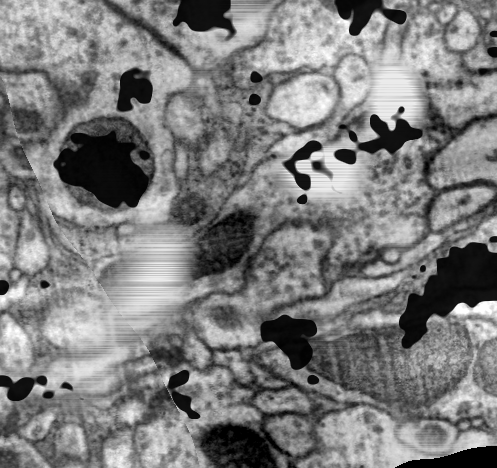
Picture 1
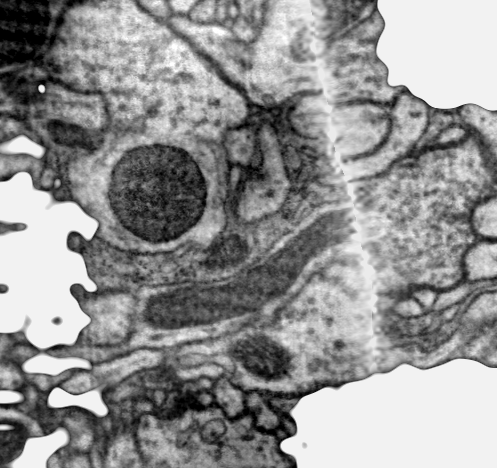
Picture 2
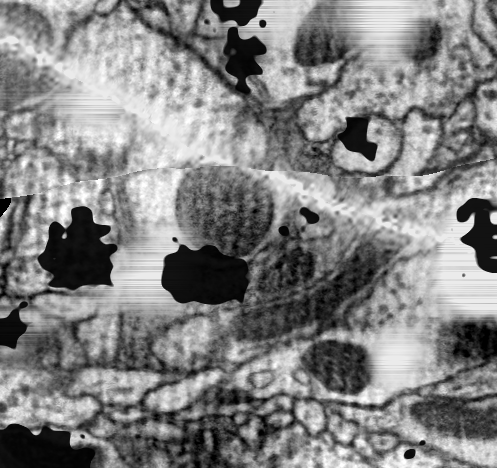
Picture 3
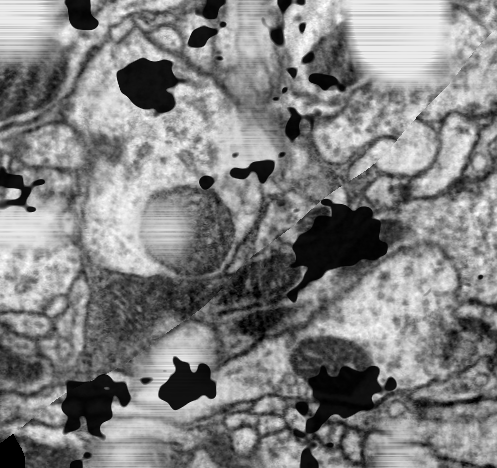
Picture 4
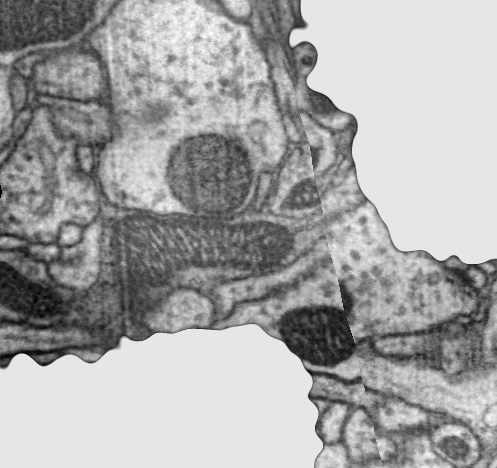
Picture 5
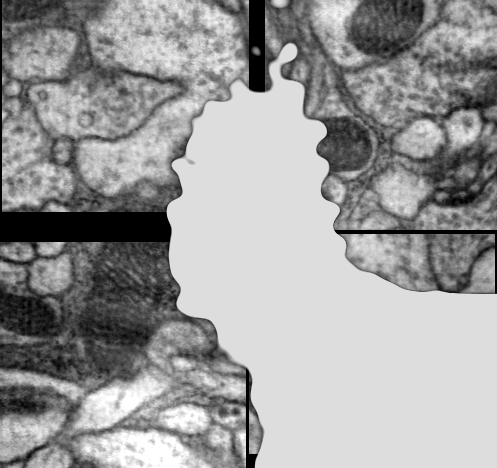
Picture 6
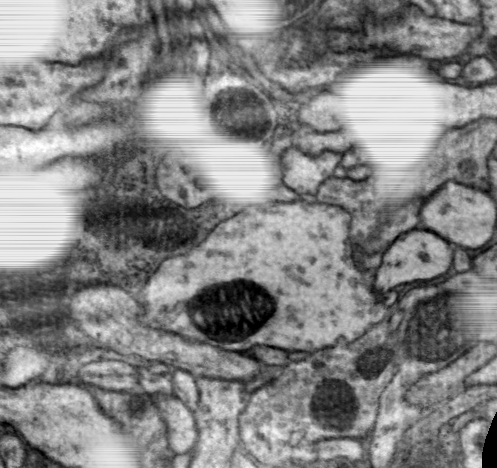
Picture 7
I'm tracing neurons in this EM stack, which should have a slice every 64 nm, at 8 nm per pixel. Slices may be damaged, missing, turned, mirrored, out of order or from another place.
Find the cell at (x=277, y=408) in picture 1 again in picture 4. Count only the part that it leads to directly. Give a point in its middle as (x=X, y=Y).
(x=415, y=462)

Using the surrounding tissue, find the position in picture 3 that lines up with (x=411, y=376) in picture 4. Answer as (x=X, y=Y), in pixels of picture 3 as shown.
(x=423, y=377)

